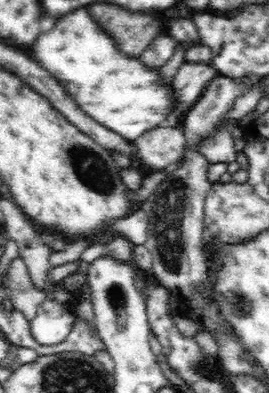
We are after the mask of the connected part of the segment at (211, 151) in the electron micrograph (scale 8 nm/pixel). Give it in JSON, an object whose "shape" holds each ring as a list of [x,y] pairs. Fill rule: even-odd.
{"shape":[[[227,124],[220,128],[216,135],[201,141],[201,143],[197,145],[197,150],[205,155],[205,158],[209,160],[210,164],[228,164],[231,163],[231,161],[235,161],[238,151],[235,149],[233,137],[231,136],[233,129],[235,129],[233,124]]]}

